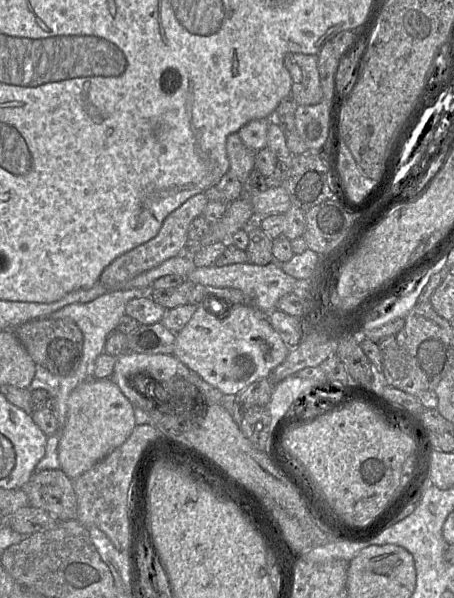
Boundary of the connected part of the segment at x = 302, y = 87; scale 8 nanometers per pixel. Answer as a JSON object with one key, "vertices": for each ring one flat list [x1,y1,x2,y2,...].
{"vertices":[[294,53,292,66,299,66,302,71,301,82,292,83,291,94,298,105,314,105,323,99,323,90,318,70,318,56]]}

